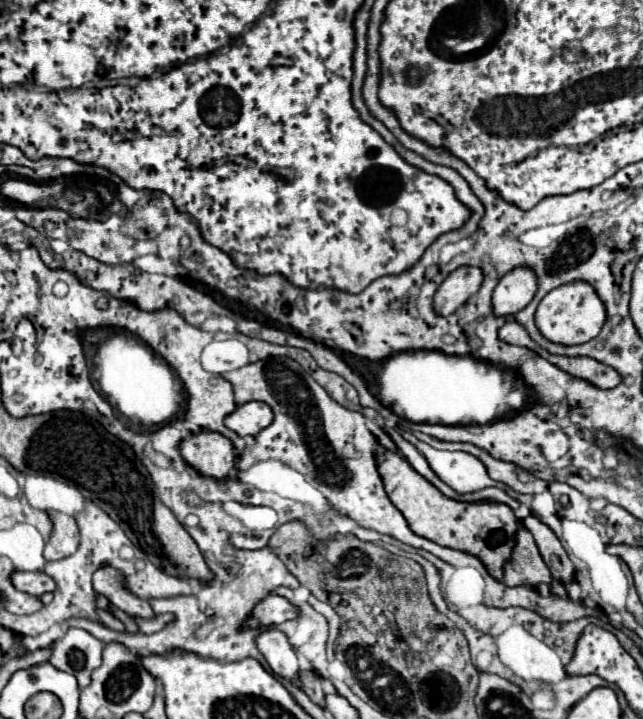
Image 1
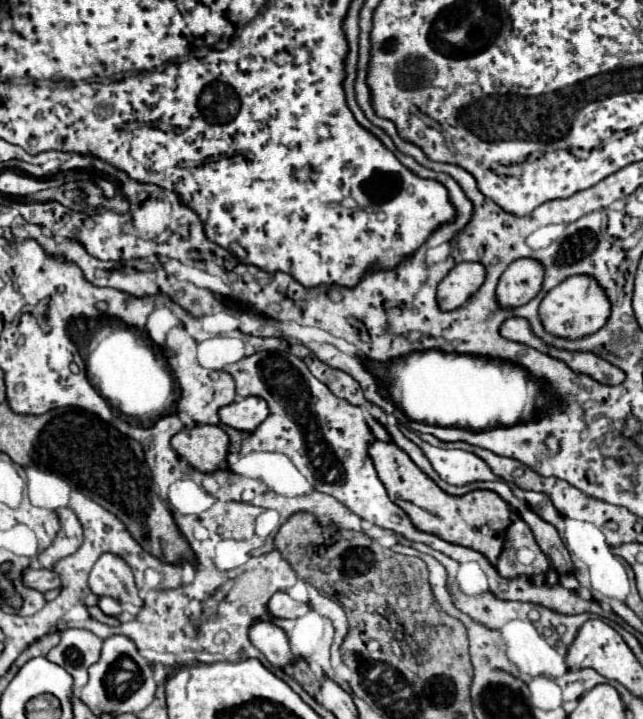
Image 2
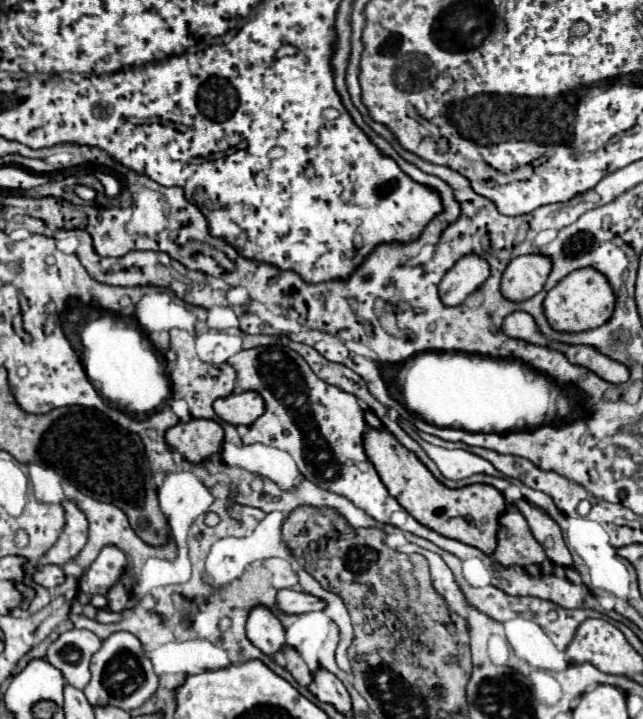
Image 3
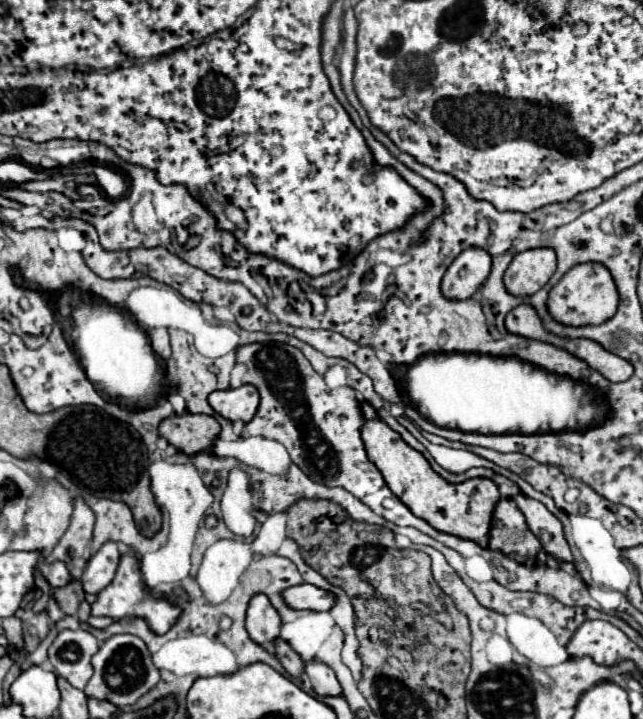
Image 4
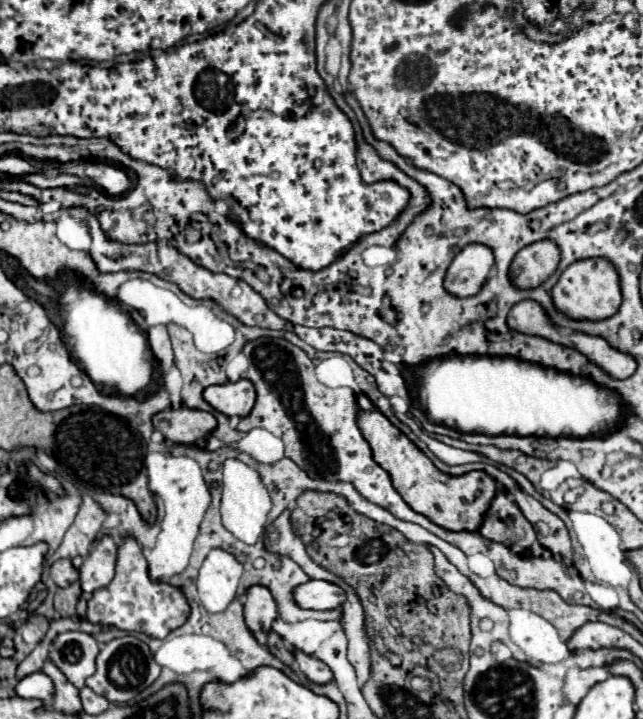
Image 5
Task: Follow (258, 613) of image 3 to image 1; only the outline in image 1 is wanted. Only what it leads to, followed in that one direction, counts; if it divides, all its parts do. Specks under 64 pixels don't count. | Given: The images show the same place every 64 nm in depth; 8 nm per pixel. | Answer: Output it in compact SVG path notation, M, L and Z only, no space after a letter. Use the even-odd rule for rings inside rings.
M266 628L256 636L256 646L264 654L272 672L296 682L298 660L284 632L276 628Z

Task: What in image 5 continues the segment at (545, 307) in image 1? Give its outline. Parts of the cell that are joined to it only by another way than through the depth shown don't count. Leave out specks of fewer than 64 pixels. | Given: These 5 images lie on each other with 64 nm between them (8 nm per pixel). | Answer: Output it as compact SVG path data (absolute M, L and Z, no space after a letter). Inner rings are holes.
M586 258L586 260L576 260L572 262L552 288L552 300L558 310L564 310L576 320L604 320L610 318L622 302L622 292L620 292L620 278L616 268L612 266L610 260L606 258Z

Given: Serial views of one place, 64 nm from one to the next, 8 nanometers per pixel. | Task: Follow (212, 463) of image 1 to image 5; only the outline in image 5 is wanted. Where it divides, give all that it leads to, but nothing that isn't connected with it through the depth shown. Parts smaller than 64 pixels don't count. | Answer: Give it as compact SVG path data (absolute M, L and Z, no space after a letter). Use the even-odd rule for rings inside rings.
M182 406L176 410L168 408L164 412L156 412L156 416L152 416L152 424L174 444L194 444L200 438L208 438L216 428L216 418L210 412Z

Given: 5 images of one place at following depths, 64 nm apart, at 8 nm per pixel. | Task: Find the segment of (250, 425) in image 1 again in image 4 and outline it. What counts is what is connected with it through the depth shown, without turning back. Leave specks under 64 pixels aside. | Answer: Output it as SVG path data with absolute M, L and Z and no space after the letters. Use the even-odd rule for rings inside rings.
M242 384L238 388L210 392L208 402L214 408L214 412L224 416L226 420L250 422L258 410L260 398L252 384Z

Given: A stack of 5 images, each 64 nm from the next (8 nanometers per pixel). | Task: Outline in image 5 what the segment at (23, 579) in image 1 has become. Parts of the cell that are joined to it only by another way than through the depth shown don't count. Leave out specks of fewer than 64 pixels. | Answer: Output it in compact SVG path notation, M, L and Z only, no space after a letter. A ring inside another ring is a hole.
M62 558L62 560L56 560L54 566L50 568L50 574L54 578L54 582L64 588L64 586L70 586L72 582L76 582L80 578L80 572L78 568L72 566L72 562L68 558Z

